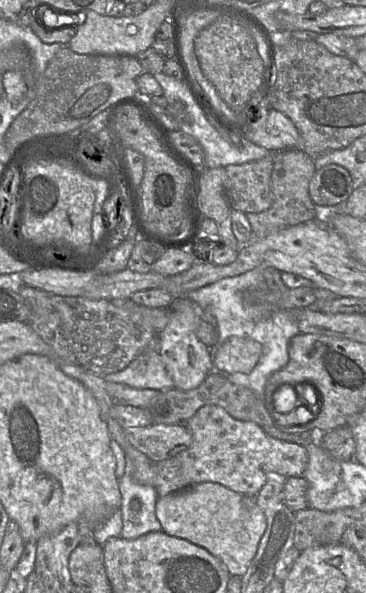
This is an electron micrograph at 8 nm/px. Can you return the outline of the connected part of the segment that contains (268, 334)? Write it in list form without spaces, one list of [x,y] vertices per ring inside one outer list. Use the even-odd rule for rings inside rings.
[[[263,261],[258,267],[244,274],[221,279],[200,289],[189,291],[182,297],[173,297],[190,299],[200,311],[211,313],[216,319],[219,339],[215,345],[209,347],[211,359],[218,347],[231,336],[253,340],[261,344],[262,355],[250,373],[223,374],[223,376],[234,384],[251,389],[262,401],[264,400],[265,385],[269,376],[285,367],[289,361],[289,341],[300,334],[298,314],[302,310],[284,310],[272,304],[253,305],[244,301],[242,293],[248,288],[260,288],[263,291],[268,291],[268,286],[263,276],[263,270],[268,266],[270,265]]]

